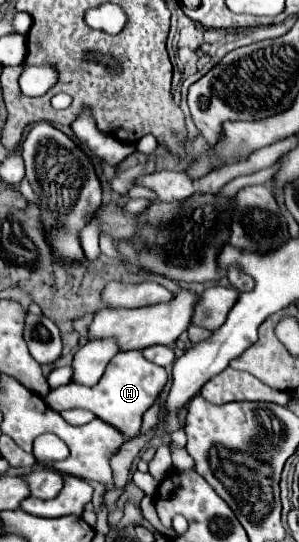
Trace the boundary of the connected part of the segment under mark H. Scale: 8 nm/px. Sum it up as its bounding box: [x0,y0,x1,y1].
[45,351,167,443]

